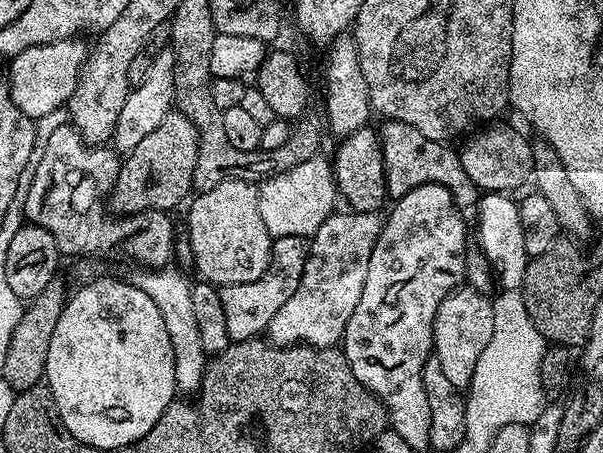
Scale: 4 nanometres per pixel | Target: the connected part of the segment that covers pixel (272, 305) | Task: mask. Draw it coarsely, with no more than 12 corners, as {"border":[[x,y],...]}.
{"border":[[281,236],[257,280],[218,287],[232,342],[258,338],[293,296],[308,239]]}

